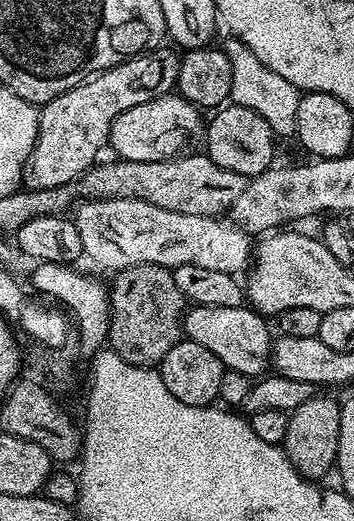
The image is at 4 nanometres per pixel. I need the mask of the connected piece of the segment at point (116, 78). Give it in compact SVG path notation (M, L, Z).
M159 47L140 53L137 57L127 57L125 61L111 69L95 73L89 81L83 81L81 85L64 91L64 95L56 95L56 99L41 106L34 150L30 152L29 159L22 167L22 185L27 189L47 189L67 185L68 182L76 180L101 158L98 156L101 155L102 148L104 150L107 148L112 123L116 123L116 119L124 115L128 107L140 107L140 103L148 103L171 92L178 84L179 54L173 48L170 48L171 50L166 48Z

